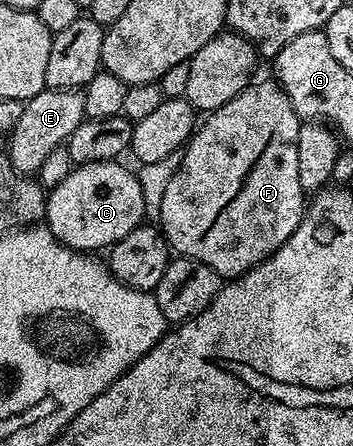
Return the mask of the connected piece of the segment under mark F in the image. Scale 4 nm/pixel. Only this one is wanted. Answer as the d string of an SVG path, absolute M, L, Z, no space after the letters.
M275 81L253 82L205 119L192 132L182 151L180 168L166 184L158 226L177 256L202 261L231 281L271 257L302 221L306 210L306 192L298 185L298 129L302 121Z

